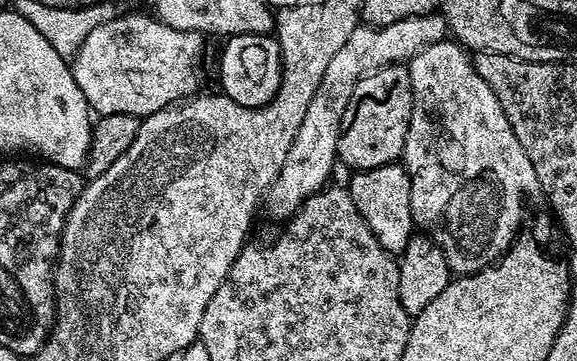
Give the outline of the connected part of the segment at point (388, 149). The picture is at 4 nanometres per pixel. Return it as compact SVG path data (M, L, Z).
M393 63L375 73L364 75L347 101L339 129L337 158L353 171L375 169L379 165L398 162L402 158L407 129L413 112L413 90L408 66Z

